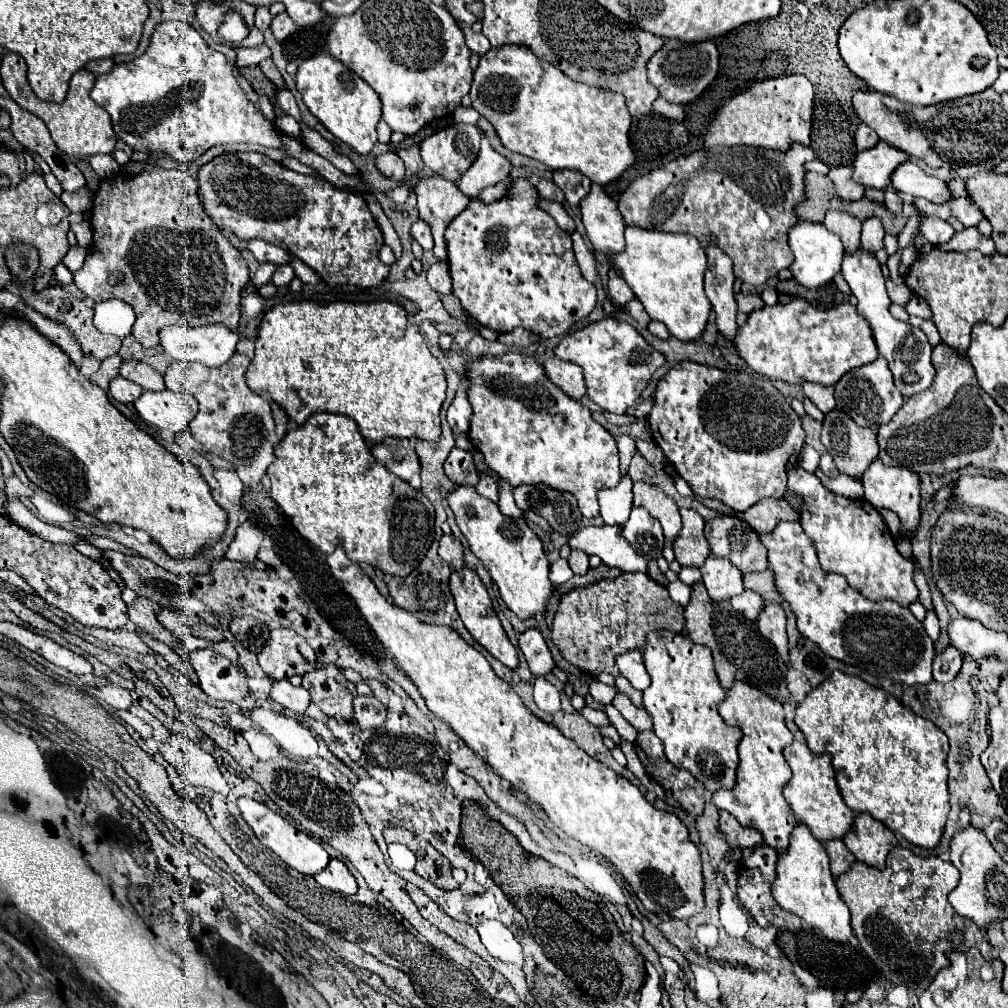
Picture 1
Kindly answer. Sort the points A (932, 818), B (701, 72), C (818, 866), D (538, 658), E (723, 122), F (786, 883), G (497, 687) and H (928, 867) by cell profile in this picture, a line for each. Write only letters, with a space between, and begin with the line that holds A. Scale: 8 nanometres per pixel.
A
B
C F
D
E
G
H

